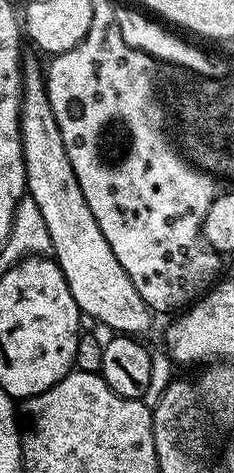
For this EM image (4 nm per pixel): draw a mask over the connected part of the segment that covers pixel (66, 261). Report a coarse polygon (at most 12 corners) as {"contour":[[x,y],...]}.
{"contour":[[25,57],[26,194],[81,315],[144,336],[153,311],[70,168],[42,66]]}

